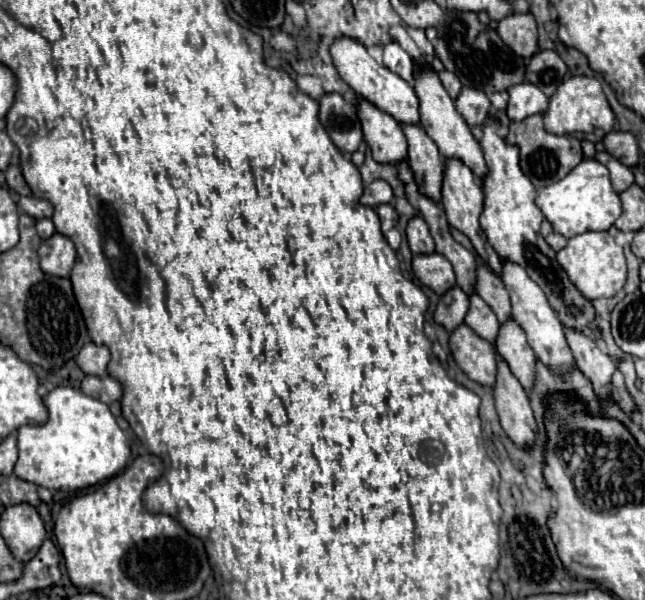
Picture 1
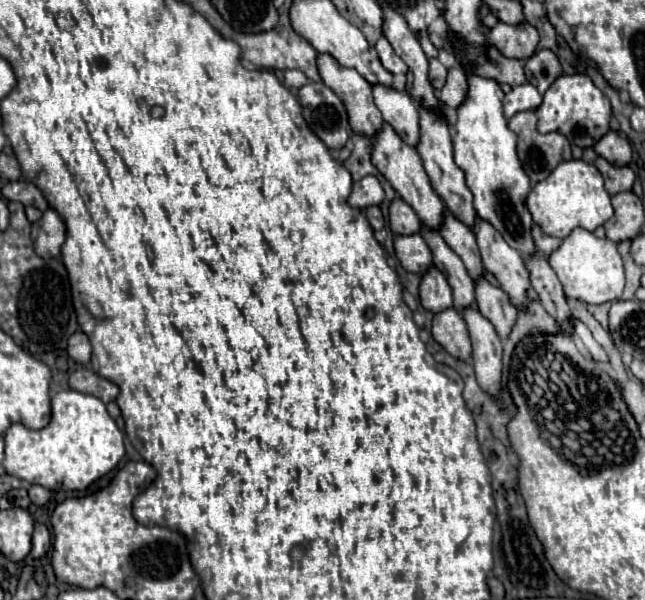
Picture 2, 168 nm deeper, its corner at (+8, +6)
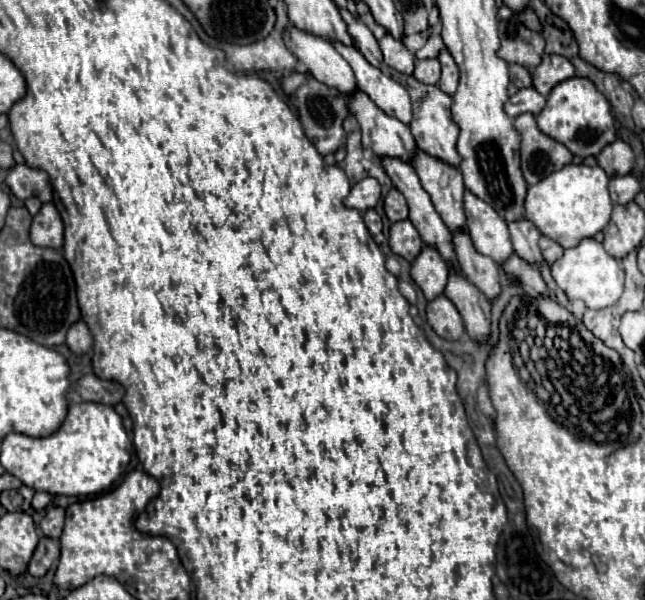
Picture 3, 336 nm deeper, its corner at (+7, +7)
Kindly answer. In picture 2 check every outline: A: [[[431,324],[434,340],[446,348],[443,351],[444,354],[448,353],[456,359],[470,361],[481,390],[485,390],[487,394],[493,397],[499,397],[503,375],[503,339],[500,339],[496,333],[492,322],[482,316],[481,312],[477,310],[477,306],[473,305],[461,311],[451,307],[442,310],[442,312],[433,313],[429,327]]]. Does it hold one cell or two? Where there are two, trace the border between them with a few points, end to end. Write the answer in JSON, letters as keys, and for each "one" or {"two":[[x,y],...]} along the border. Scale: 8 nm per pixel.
{"A":{"two":[[460,311],[459,313],[466,325],[471,343],[470,360]]}}

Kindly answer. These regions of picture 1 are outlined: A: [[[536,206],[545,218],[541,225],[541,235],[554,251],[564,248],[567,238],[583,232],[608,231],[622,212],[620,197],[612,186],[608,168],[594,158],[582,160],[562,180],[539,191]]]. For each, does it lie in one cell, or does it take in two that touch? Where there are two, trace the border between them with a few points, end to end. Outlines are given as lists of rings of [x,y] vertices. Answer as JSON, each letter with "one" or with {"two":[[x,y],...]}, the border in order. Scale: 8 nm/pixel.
{"A":{"two":[[545,218],[555,231],[566,238]]}}

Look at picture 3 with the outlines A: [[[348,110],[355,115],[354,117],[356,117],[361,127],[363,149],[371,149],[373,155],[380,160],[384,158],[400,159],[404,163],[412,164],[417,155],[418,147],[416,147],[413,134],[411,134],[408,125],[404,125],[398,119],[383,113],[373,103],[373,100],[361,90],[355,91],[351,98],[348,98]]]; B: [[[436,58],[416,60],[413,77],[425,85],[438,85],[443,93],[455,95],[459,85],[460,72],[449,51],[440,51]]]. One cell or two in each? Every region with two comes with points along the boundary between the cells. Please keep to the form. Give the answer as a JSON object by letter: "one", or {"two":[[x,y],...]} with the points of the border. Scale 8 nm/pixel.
{"A":"one","B":{"two":[[435,58],[440,65],[438,84]]}}

